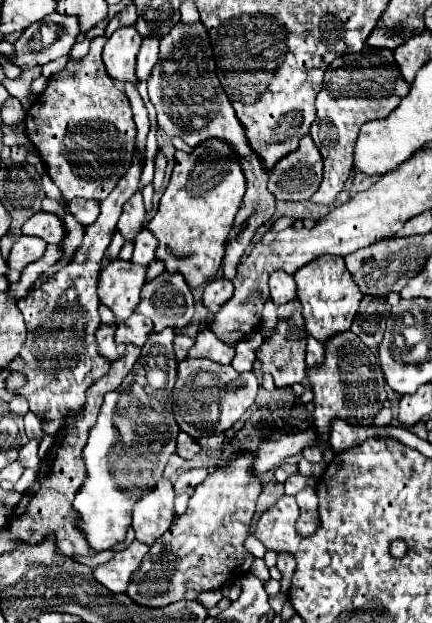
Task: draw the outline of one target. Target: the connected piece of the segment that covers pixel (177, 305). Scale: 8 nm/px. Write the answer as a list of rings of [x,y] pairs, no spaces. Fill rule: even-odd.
[[[170,274],[170,292],[168,280],[152,280],[146,284],[136,306],[138,314],[148,316],[154,322],[154,330],[164,330],[166,326],[182,328],[194,316],[194,298],[184,282],[182,274]],[[170,294],[170,298],[166,296]]]

